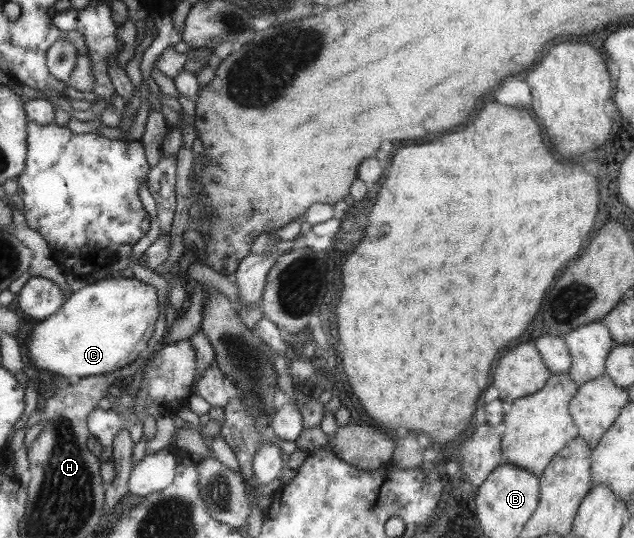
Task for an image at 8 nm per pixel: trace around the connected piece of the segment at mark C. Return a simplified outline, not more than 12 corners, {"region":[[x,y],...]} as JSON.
{"region":[[135,278],[72,292],[26,343],[72,381],[138,357],[158,297]]}

